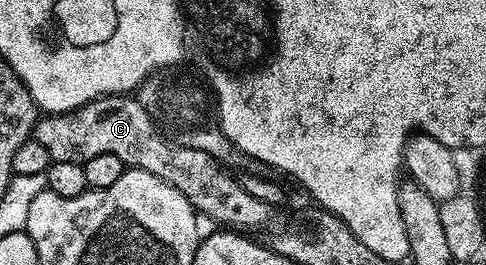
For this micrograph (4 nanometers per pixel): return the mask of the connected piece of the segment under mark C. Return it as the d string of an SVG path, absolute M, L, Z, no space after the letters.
M129 94L103 95L75 111L39 118L32 135L48 149L55 163L72 161L84 164L92 157L100 157L100 153L116 153L127 168L147 171L152 177L160 177L160 181L180 189L199 216L206 218L207 215L212 222L218 223L214 225L219 228L235 233L254 233L250 231L262 231L273 221L275 208L252 197L252 193L242 188L241 182L218 171L215 158L208 152L175 146L160 130L156 119L155 123L145 105L137 103Z

